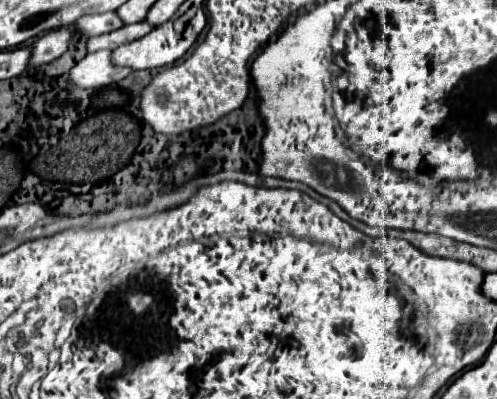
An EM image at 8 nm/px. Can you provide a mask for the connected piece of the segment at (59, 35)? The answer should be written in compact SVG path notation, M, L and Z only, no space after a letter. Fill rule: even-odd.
M68 28L62 30L52 30L44 34L34 46L32 46L32 60L30 66L42 66L48 64L56 58L60 58L66 52L66 46L70 44L72 32Z

